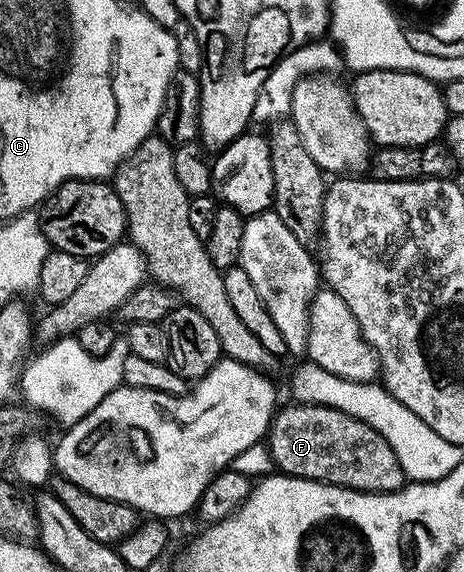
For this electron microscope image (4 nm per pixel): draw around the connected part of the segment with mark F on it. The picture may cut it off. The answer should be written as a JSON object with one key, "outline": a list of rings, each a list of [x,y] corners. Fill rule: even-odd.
{"outline":[[[291,405],[285,410],[284,407],[277,409],[266,435],[268,456],[279,473],[367,494],[393,494],[406,484],[404,469],[398,456],[394,456],[394,448],[390,448],[370,424],[338,412],[338,408]]]}

